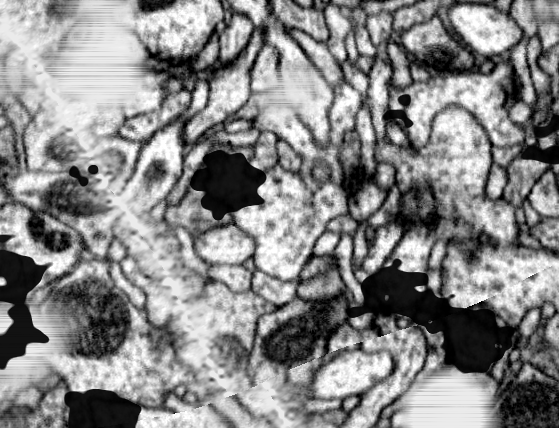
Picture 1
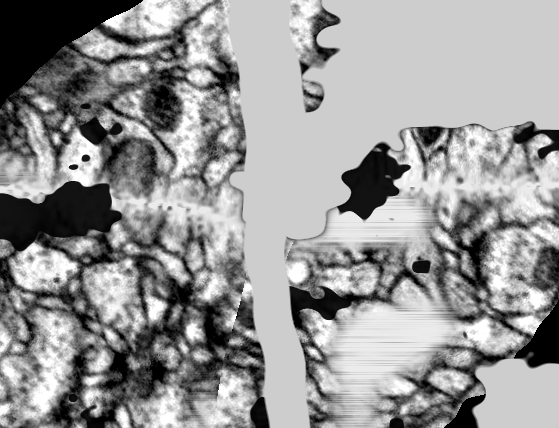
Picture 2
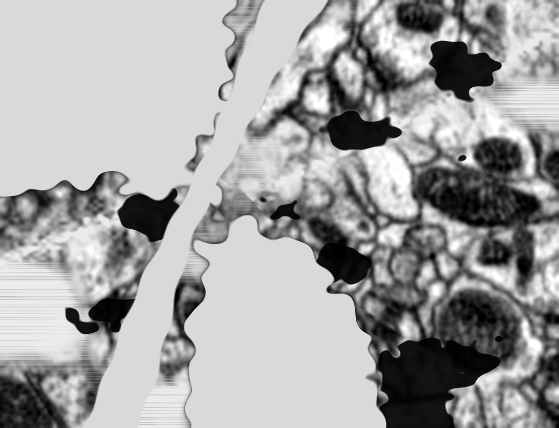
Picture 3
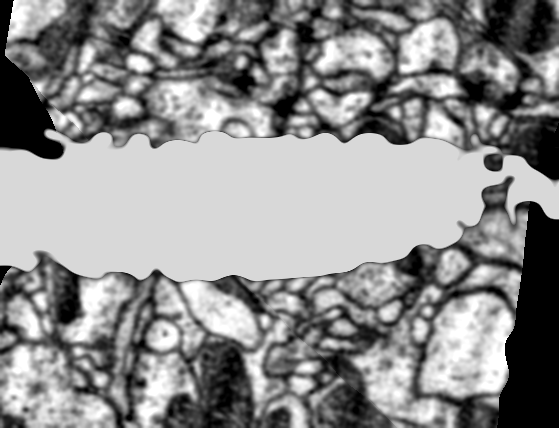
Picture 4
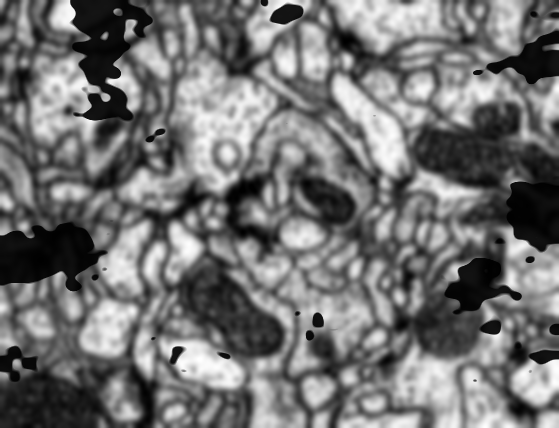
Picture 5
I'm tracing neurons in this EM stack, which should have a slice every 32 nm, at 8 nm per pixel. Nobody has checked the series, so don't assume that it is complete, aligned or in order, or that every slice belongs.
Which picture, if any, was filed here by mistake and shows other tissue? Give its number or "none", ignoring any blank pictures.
none

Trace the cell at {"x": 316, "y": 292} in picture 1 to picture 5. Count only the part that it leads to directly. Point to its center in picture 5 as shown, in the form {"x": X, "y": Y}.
{"x": 218, "y": 246}

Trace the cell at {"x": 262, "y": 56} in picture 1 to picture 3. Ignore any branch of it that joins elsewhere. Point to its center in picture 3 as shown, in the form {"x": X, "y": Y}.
{"x": 315, "y": 99}

